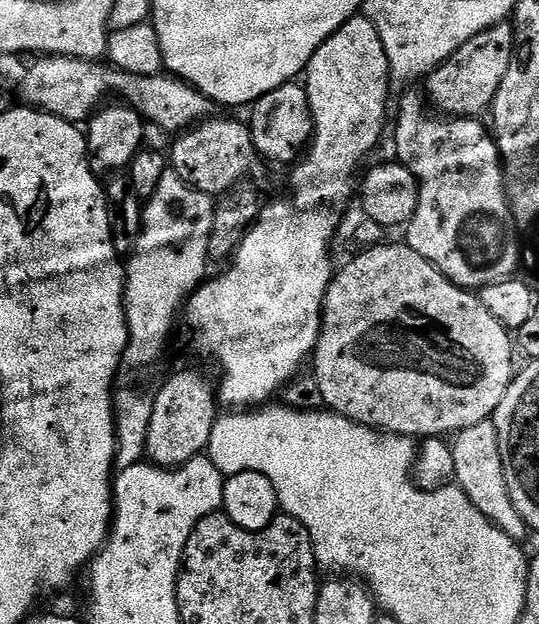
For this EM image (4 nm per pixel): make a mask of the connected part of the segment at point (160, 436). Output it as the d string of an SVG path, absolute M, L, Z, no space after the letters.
M185 369L175 374L153 397L151 427L147 427L146 458L162 469L175 469L202 456L208 450L218 416L219 397L214 382L212 385L197 369Z

